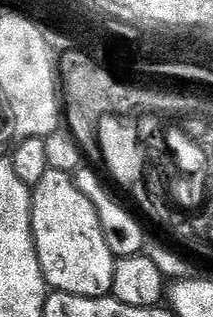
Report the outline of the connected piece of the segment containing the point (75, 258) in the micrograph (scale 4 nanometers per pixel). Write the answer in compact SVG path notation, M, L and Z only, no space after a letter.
M47 169L31 191L31 227L43 279L52 291L86 298L106 298L113 288L116 257L105 244L105 232L93 200L81 192L72 175Z

